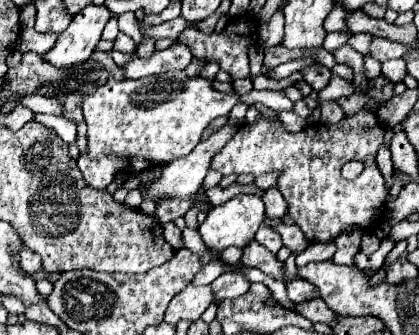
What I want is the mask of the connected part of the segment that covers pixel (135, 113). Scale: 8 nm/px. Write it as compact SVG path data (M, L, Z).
M184 70L146 76L140 80L108 80L108 84L82 96L82 114L88 124L86 150L78 156L84 180L92 188L106 190L118 172L138 174L150 166L164 166L186 156L190 144L198 144L204 128L218 116L228 116L236 102L262 104L274 112L292 110L294 104L282 90L252 90L244 96L222 94L204 76L188 76Z

